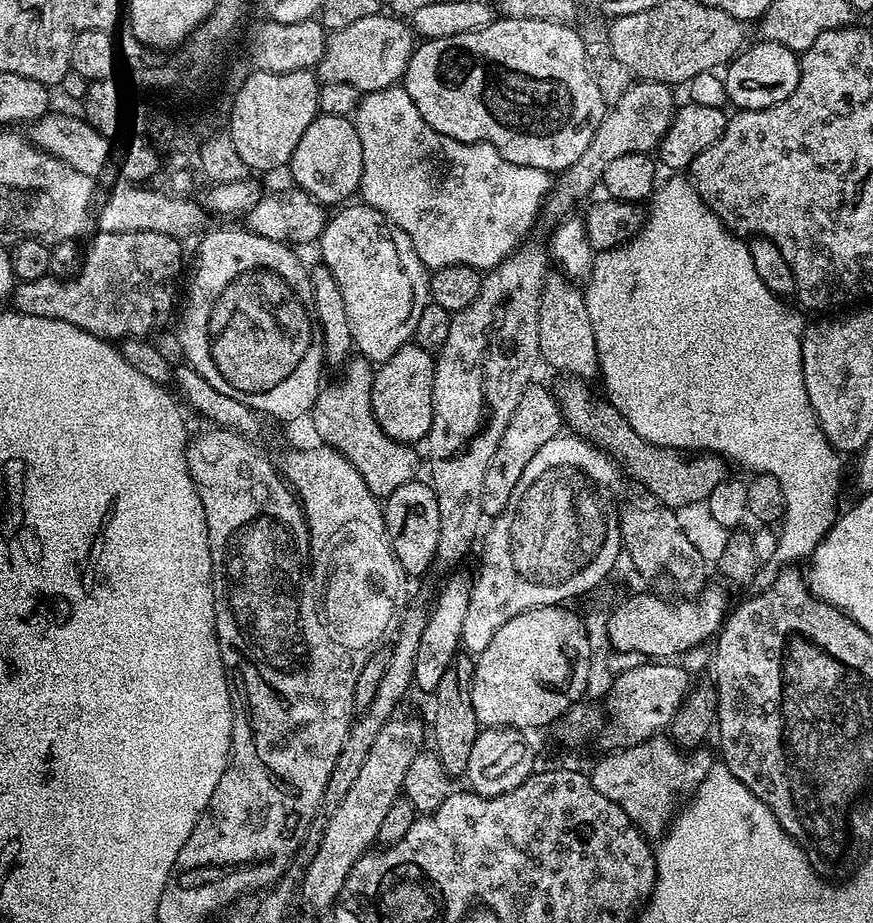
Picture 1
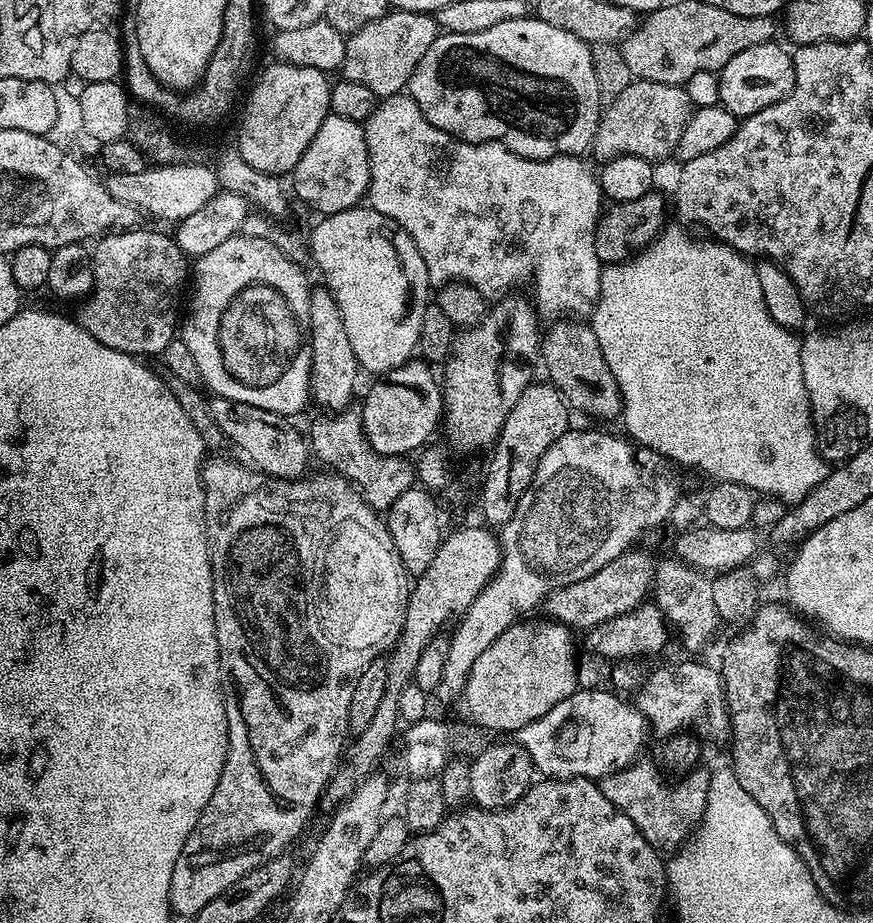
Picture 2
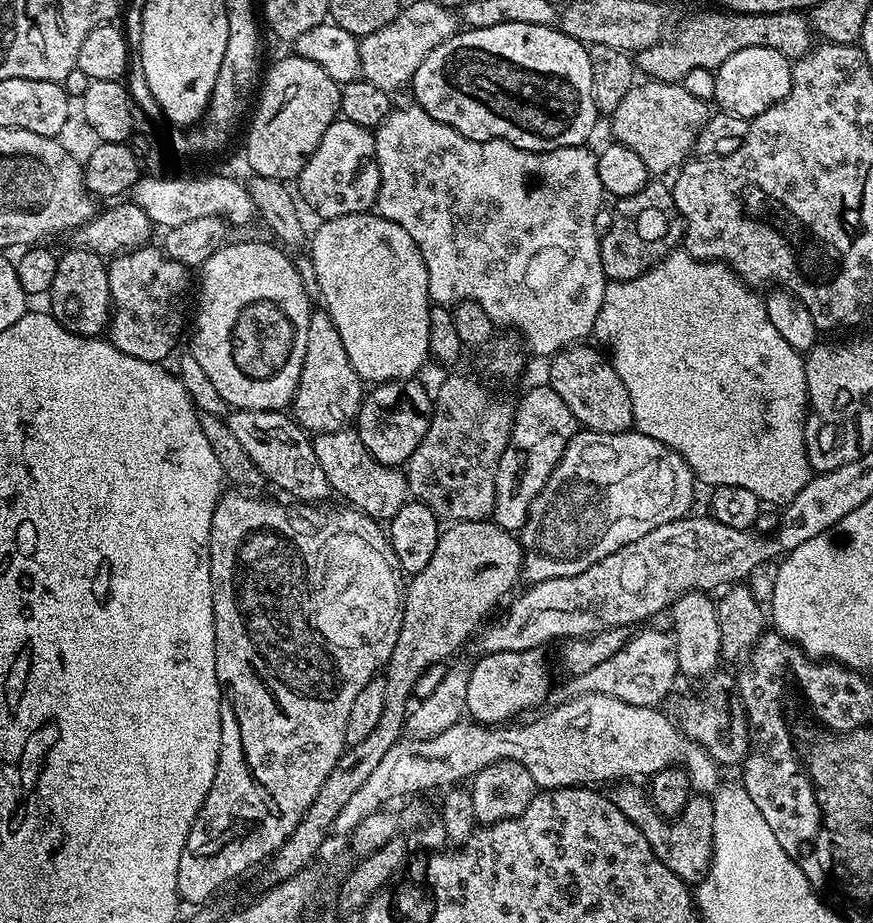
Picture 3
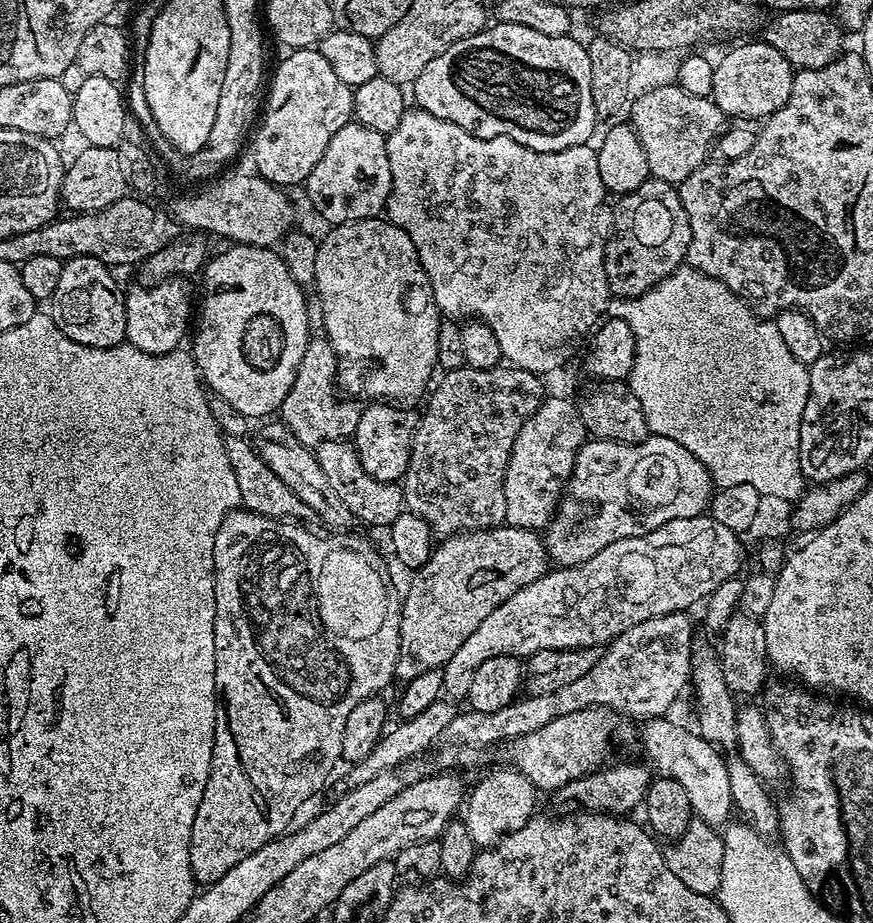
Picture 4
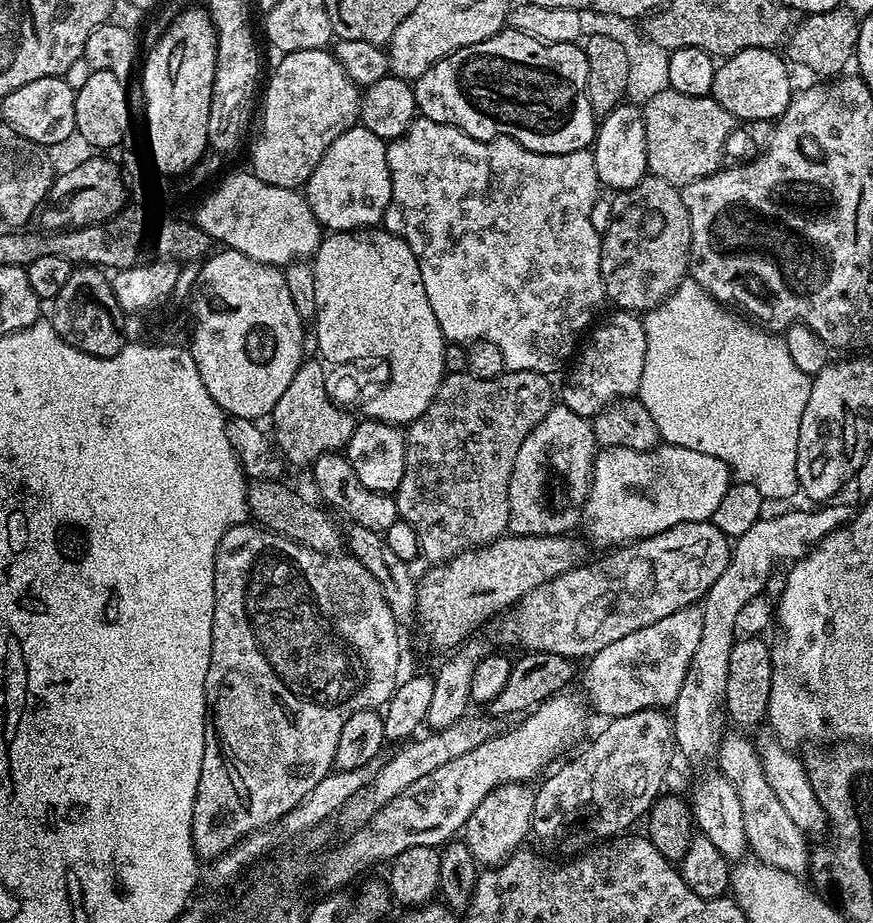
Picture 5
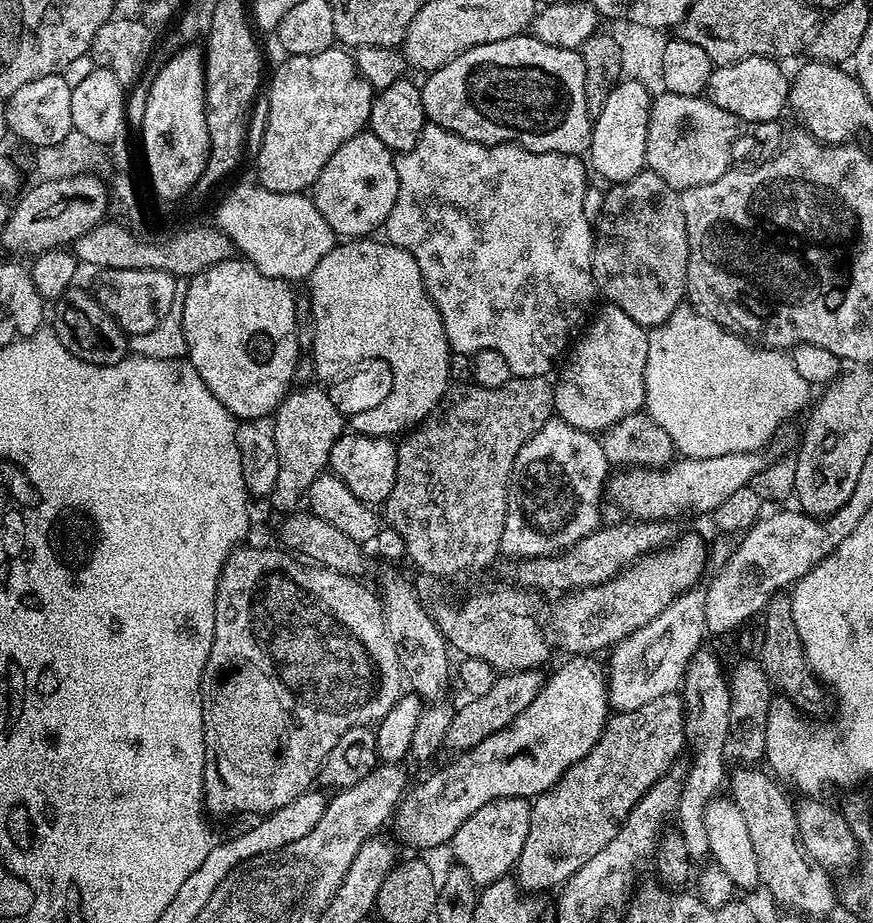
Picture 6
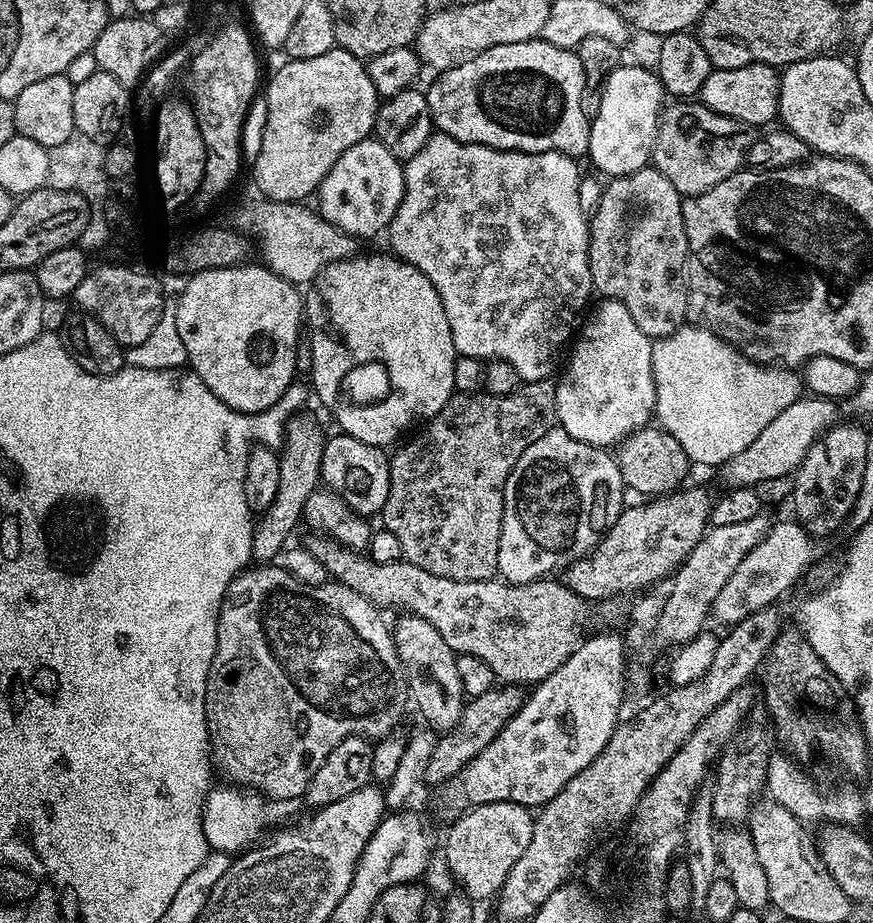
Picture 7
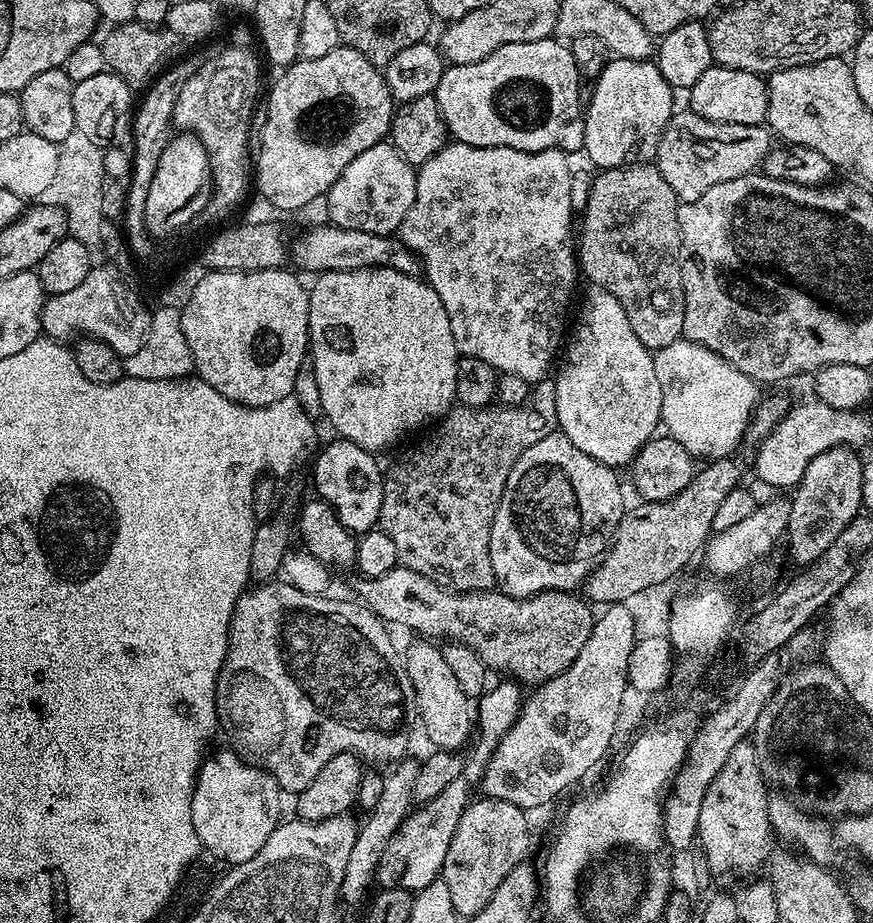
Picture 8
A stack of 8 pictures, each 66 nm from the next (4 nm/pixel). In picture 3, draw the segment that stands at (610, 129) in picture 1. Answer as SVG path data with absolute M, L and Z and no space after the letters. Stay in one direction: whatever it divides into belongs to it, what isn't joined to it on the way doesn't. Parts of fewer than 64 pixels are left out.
M649 79L648 84L637 83L618 102L618 108L610 113L612 120L611 139L624 144L642 162L646 162L649 173L675 173L693 155L696 139L707 122L710 108L705 101L694 98L684 89L683 83Z

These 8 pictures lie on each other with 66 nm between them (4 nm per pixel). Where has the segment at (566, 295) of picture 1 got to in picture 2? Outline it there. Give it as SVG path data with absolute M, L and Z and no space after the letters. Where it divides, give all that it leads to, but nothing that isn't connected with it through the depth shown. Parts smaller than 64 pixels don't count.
M576 318L557 320L542 336L542 368L548 371L547 379L562 393L569 409L585 412L596 420L612 420L621 415L624 403L606 358L602 358L602 346L594 334L591 323Z

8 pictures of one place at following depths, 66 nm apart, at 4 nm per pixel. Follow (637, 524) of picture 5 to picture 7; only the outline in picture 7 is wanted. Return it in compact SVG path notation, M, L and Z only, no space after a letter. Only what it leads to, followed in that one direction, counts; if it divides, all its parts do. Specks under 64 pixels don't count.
M814 395L786 406L786 410L782 410L778 418L774 418L774 422L770 422L770 426L766 426L766 430L762 430L762 434L758 434L758 438L754 438L746 450L742 450L742 454L734 454L734 458L722 465L725 485L728 488L742 488L791 477L800 467L802 458L806 458L810 446L814 446L816 439L832 427L837 419L836 407L837 401Z

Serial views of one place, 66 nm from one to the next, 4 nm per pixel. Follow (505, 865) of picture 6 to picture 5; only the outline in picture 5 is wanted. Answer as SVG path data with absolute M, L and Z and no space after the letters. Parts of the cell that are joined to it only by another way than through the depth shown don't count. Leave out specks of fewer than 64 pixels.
M503 784L478 802L478 810L470 814L462 829L462 839L470 846L470 854L477 865L498 865L517 851L524 839L529 839L535 797L535 791L528 784Z

